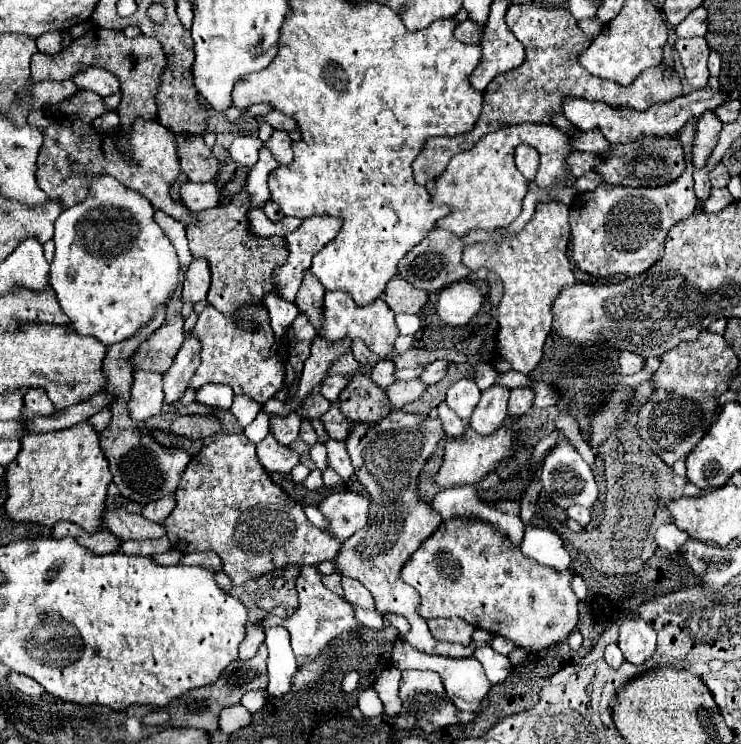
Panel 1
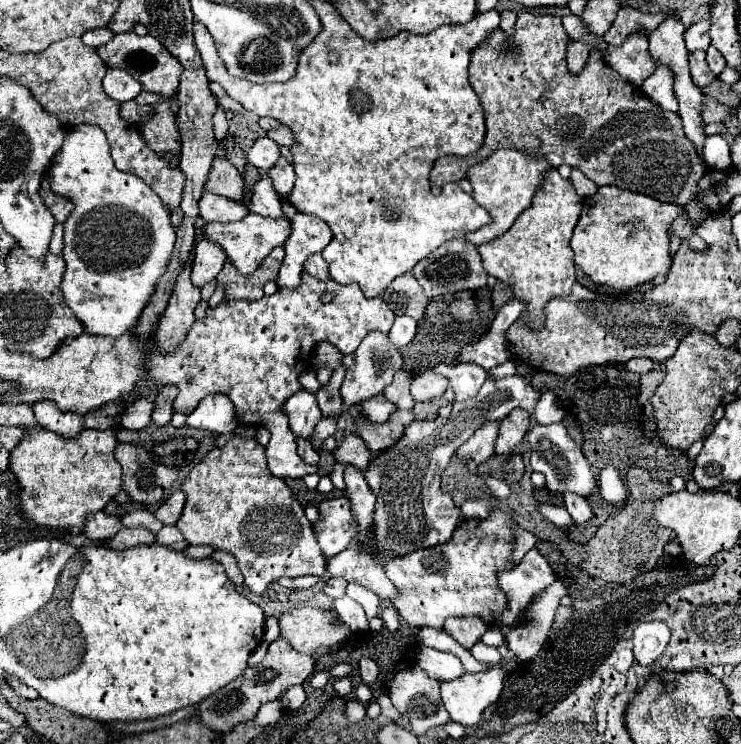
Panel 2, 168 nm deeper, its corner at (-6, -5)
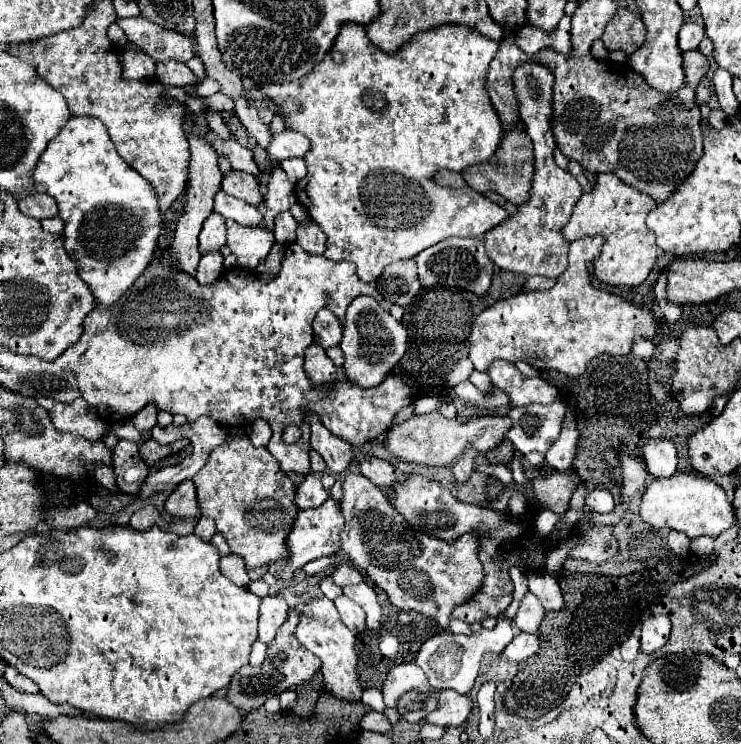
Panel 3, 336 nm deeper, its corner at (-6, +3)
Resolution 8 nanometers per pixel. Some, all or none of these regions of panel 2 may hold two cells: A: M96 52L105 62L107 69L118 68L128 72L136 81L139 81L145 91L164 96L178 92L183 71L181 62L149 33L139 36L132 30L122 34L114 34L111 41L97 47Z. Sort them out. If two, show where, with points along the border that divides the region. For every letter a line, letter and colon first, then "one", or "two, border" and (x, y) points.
A: one

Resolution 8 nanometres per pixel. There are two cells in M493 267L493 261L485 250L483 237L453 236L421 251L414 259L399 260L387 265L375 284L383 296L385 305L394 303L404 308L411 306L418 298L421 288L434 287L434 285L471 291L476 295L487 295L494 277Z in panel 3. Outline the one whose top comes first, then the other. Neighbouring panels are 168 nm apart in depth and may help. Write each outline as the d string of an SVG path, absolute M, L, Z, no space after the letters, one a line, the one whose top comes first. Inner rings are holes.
M449 237L421 251L415 256L414 261L418 268L418 278L422 288L442 285L484 296L487 295L494 277L494 264L487 255L483 237Z
M404 259L387 265L375 282L385 305L411 306L421 292L418 268L414 259Z

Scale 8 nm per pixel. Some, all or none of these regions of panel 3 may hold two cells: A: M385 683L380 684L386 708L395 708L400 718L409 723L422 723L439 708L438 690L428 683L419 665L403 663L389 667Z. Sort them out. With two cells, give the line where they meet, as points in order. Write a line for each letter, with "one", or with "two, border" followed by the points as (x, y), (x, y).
A: one

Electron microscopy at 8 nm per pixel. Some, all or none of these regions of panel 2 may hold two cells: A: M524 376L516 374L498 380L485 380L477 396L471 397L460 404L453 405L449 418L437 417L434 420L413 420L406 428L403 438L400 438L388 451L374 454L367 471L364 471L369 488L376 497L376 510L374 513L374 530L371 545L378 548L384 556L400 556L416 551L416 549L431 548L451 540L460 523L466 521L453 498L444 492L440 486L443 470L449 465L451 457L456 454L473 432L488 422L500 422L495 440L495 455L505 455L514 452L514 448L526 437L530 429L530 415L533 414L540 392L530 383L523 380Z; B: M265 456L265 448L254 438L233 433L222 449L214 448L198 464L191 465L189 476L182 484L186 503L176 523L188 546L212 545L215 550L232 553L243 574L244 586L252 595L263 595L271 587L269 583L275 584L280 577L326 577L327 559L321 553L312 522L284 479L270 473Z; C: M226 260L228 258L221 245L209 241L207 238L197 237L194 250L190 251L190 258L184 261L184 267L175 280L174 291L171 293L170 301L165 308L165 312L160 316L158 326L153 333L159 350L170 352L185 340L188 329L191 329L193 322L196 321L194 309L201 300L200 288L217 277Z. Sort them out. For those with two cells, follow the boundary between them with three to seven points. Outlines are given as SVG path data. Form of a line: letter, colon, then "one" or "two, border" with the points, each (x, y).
A: two, border (530, 414), (518, 407), (499, 421)
B: one
C: two, border (194, 250), (190, 279), (199, 288)

